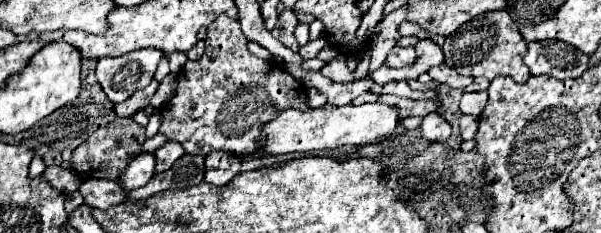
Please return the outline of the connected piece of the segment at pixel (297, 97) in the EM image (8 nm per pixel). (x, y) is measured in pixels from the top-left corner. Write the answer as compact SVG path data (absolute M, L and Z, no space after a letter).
M218 16L208 26L204 56L196 62L192 60L186 62L186 66L178 74L178 88L174 98L160 108L162 116L160 134L164 134L168 140L182 144L182 148L192 156L196 154L208 156L214 150L226 150L238 156L253 154L261 146L258 142L261 126L264 126L268 120L274 120L280 112L288 108L304 110L308 106L306 88L298 80L294 80L286 70L280 68L280 74L276 70L278 70L276 64L260 60L258 56L248 52L246 36L242 34L238 20L232 20L228 16Z

